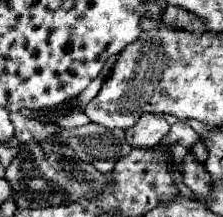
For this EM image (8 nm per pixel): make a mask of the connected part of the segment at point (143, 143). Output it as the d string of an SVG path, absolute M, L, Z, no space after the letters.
M146 113L138 123L126 131L126 141L136 149L148 149L158 145L170 131L170 123L158 115Z

